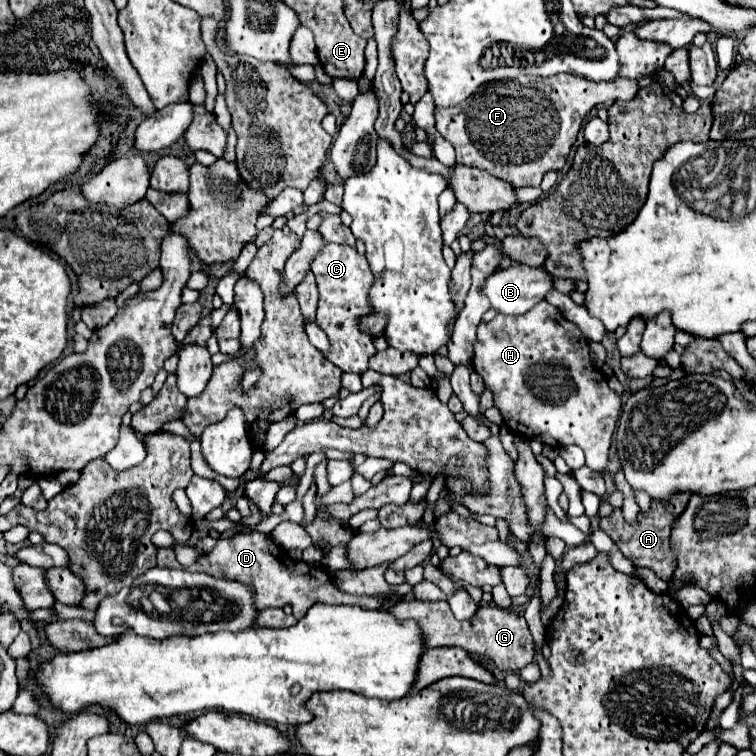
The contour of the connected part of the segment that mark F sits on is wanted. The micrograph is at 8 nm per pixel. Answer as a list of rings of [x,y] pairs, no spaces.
[[[568,74],[496,80],[482,84],[470,96],[470,102],[436,108],[436,130],[454,146],[458,164],[486,170],[510,180],[516,188],[540,186],[546,172],[564,168],[578,130],[594,106],[608,100],[632,100],[636,92],[638,84],[628,78],[620,78],[614,84],[592,84]]]

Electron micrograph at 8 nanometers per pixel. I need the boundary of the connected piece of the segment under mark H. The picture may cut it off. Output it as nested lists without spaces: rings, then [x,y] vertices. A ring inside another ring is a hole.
[[[542,300],[522,316],[498,314],[494,320],[482,322],[478,326],[478,336],[474,342],[472,366],[482,376],[484,386],[492,390],[494,406],[504,416],[510,432],[556,448],[576,444],[584,450],[585,465],[594,474],[602,474],[606,470],[622,400],[616,392],[610,390],[606,376],[594,368],[588,354],[586,338],[582,336],[578,326],[568,322],[556,306]]]

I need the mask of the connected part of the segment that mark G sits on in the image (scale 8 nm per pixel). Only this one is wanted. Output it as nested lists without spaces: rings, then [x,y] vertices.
[[[400,600],[390,608],[396,618],[412,618],[420,624],[426,646],[462,646],[468,652],[478,652],[496,662],[502,670],[522,670],[534,660],[534,640],[526,626],[524,614],[518,608],[498,608],[498,606],[480,606],[470,620],[456,620],[448,602],[422,602],[422,600]]]

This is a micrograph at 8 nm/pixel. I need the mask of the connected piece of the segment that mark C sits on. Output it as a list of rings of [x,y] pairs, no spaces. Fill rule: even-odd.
[[[326,244],[314,258],[312,272],[320,290],[316,322],[330,340],[330,350],[324,352],[324,358],[344,372],[364,374],[368,370],[368,360],[376,354],[374,338],[360,330],[360,318],[374,312],[372,304],[368,302],[368,292],[374,284],[374,274],[368,266],[368,260],[360,256],[352,246]]]

